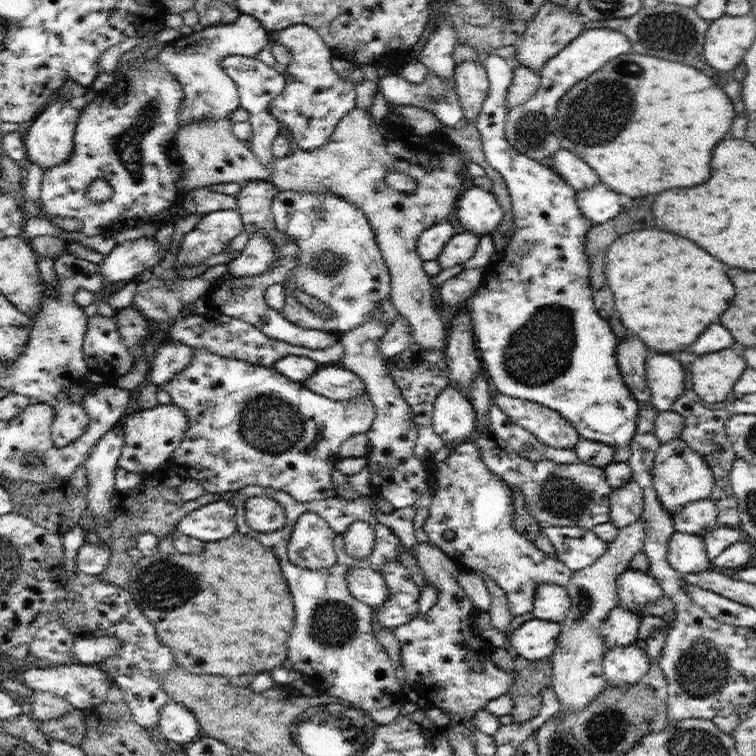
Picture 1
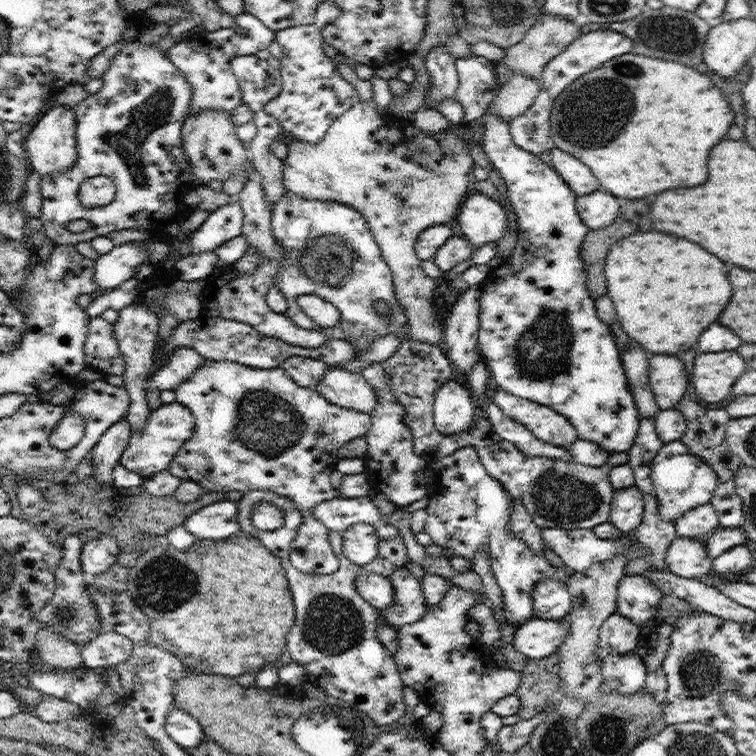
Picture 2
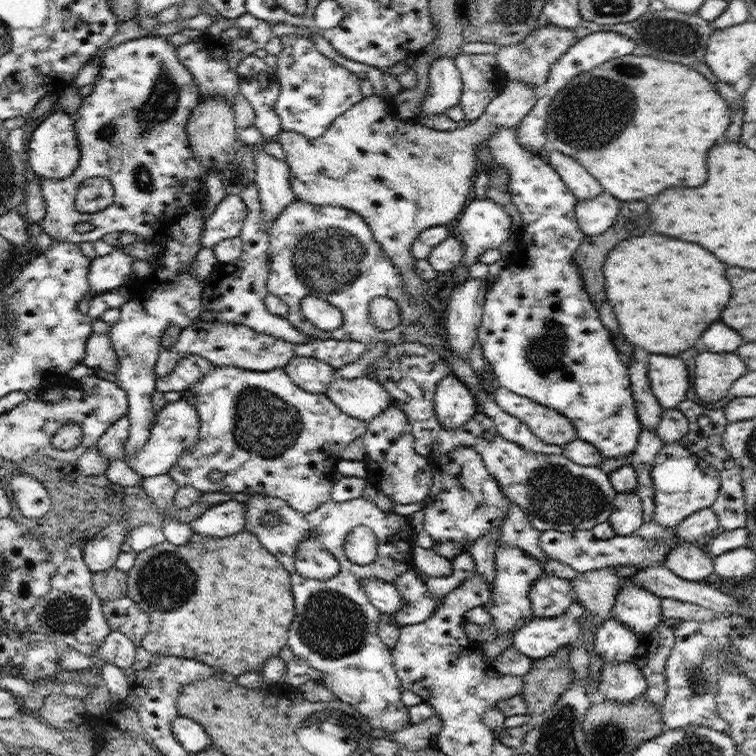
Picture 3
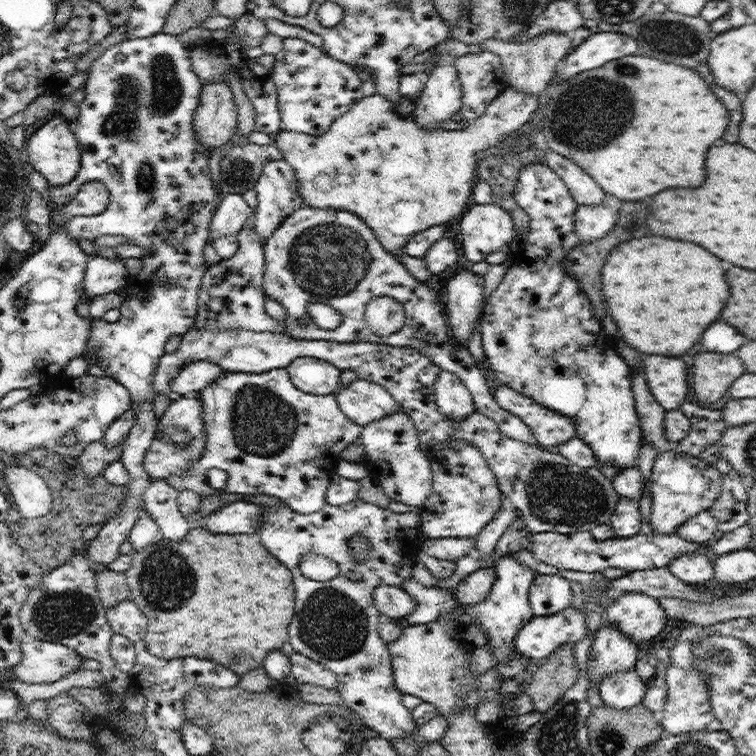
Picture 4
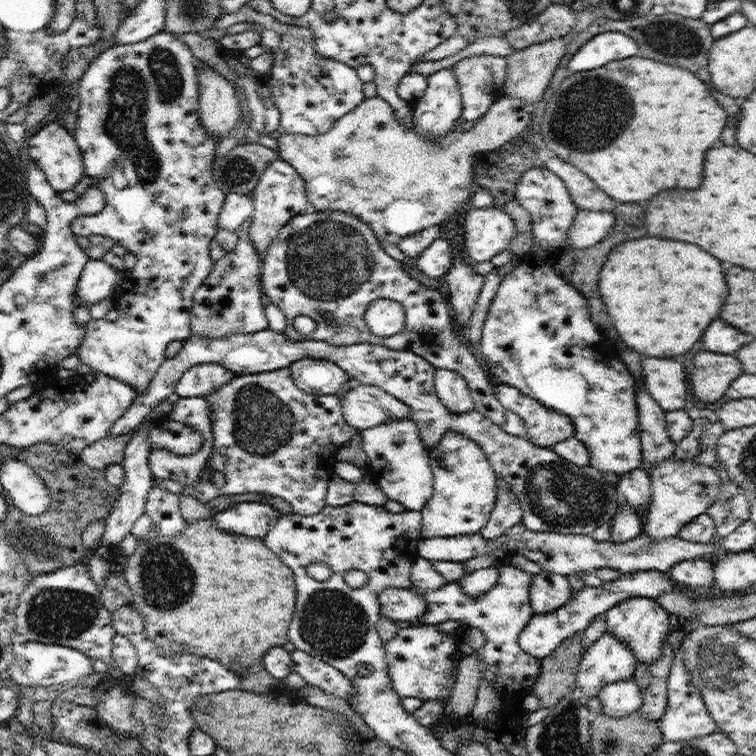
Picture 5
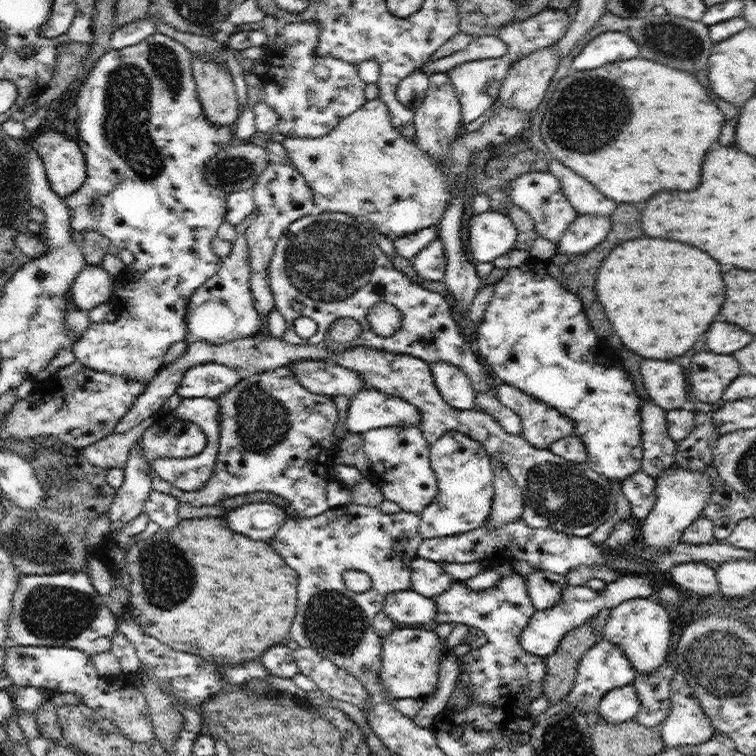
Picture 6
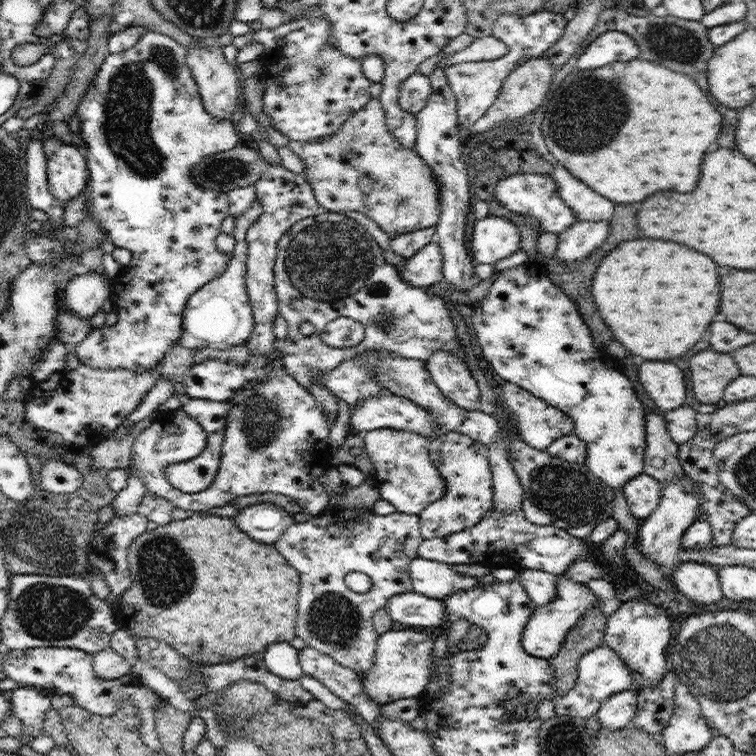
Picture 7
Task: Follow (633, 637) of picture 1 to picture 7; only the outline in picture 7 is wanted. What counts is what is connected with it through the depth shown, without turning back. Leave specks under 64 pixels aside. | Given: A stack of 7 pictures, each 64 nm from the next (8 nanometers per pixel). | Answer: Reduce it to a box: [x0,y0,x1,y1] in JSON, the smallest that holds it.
[555,644,632,722]

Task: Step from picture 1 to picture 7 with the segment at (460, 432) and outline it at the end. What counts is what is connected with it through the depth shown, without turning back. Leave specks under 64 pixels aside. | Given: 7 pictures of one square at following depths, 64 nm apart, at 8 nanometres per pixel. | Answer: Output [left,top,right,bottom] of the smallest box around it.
[426,351,480,410]

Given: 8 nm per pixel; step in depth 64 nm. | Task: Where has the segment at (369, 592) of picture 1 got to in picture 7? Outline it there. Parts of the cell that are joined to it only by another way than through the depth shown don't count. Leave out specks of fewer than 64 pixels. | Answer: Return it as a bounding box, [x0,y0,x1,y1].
[385,590,450,628]

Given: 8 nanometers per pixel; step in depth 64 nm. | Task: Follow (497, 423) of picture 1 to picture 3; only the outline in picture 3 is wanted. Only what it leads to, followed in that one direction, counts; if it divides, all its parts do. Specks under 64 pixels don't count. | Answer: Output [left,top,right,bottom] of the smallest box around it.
[266,200,565,455]

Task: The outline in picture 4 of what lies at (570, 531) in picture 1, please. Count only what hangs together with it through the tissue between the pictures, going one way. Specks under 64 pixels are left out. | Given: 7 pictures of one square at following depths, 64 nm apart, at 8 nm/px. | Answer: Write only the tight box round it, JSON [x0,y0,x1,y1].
[523,531,707,572]

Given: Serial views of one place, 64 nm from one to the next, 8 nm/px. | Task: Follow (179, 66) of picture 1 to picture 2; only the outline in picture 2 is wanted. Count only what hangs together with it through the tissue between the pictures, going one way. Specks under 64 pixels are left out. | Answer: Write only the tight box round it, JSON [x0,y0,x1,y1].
[166,12,275,116]

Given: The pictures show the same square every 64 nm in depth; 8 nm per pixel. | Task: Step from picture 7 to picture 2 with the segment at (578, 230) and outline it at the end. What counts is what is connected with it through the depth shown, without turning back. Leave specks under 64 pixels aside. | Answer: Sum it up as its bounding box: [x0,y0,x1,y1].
[576,191,620,230]

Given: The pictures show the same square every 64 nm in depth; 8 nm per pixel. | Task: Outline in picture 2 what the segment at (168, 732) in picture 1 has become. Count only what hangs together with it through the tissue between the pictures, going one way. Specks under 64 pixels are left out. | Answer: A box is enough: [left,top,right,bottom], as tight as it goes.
[164,707,207,750]

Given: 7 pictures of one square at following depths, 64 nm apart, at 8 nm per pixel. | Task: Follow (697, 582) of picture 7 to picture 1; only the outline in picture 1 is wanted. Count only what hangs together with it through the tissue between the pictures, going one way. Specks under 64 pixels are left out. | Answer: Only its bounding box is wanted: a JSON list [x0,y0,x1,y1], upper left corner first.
[667,531,712,576]

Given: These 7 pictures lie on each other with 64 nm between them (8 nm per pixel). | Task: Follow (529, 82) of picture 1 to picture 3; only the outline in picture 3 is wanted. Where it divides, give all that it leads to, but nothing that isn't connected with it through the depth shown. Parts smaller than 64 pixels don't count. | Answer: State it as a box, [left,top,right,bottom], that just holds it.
[276,80,539,300]

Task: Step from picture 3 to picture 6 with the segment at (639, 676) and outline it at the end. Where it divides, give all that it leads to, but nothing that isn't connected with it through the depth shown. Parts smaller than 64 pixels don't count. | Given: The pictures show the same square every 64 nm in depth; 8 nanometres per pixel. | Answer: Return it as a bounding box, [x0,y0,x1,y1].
[597,683,640,725]

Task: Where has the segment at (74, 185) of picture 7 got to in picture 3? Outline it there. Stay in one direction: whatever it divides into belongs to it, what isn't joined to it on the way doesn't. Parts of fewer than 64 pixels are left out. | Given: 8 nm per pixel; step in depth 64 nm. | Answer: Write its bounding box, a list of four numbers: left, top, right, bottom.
[25,108,80,179]

